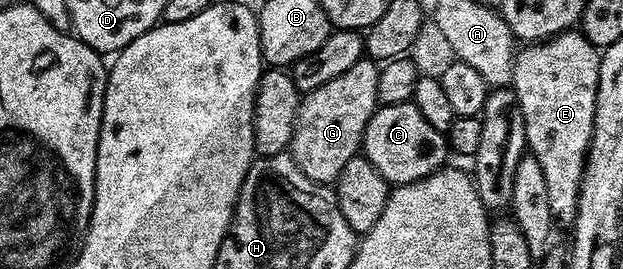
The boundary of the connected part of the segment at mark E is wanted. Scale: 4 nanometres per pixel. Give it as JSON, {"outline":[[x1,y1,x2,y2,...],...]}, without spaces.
{"outline":[[578,30,527,43,514,57,512,89,523,115,526,148,544,172,551,214,559,225,573,225,576,218,586,151,594,129,601,61,601,51]]}

